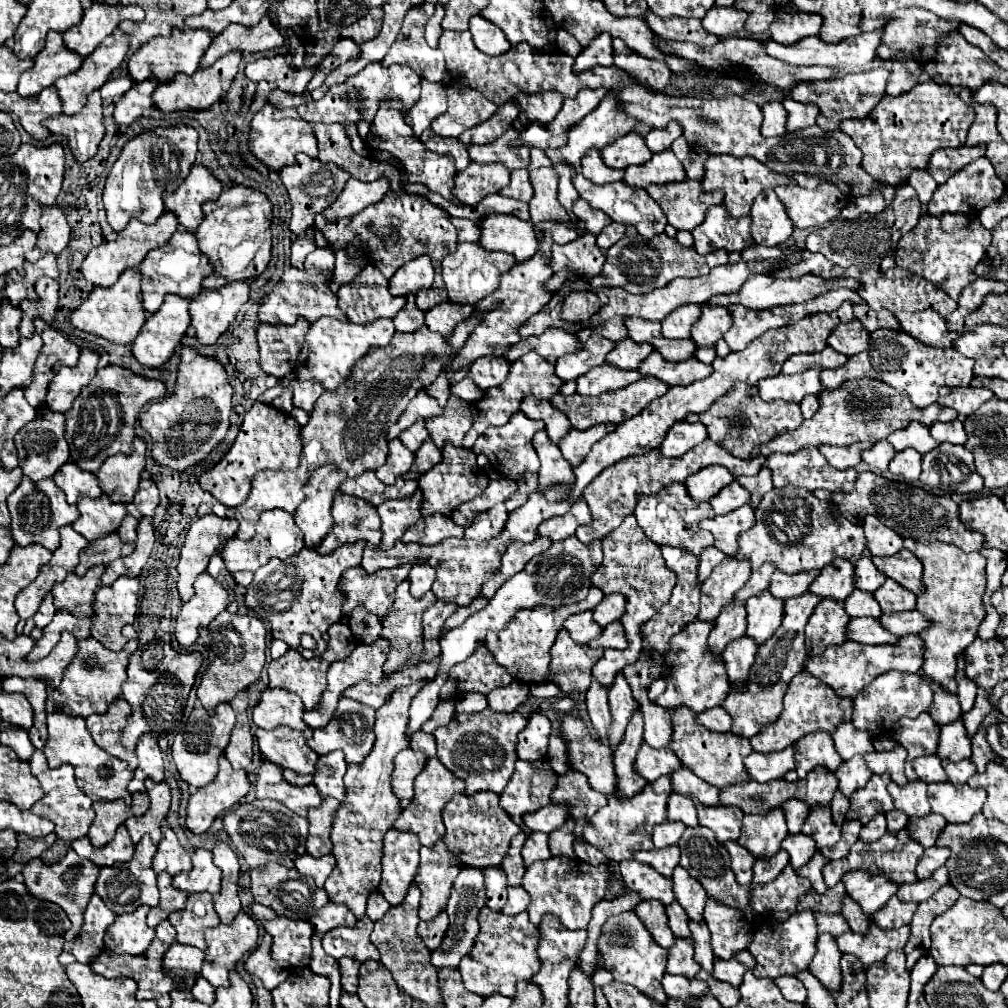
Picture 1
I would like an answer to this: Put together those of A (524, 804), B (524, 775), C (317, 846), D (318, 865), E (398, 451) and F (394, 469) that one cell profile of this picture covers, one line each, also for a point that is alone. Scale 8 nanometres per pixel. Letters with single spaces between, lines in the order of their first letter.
A B
C
D
E F

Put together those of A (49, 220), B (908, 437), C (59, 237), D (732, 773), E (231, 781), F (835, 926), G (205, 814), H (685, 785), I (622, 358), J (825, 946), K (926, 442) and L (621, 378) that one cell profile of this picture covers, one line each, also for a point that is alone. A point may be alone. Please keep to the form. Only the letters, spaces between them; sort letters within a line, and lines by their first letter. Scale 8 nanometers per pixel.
A C
B K
D
E G
F
H
I
J
L

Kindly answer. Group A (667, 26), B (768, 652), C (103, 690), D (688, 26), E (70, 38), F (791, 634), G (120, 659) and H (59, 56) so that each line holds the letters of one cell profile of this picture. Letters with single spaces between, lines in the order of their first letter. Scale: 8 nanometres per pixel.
A D
B F
C G
E
H

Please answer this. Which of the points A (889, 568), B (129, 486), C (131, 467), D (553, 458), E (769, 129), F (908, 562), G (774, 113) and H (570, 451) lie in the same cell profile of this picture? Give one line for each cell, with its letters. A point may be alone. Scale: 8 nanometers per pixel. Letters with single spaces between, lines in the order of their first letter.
A F
B C
D
E G
H

